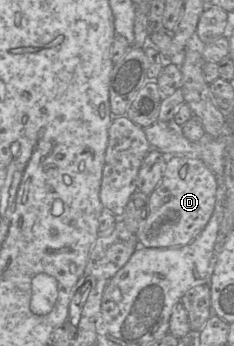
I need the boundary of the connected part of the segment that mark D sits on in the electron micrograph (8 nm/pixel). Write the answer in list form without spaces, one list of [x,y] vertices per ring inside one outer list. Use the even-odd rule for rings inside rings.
[[[169,156],[161,182],[148,196],[147,215],[136,232],[140,246],[174,248],[189,244],[208,224],[216,201],[216,177],[202,160]]]

